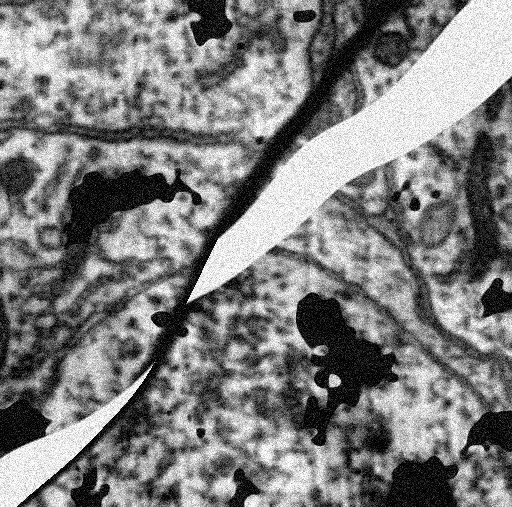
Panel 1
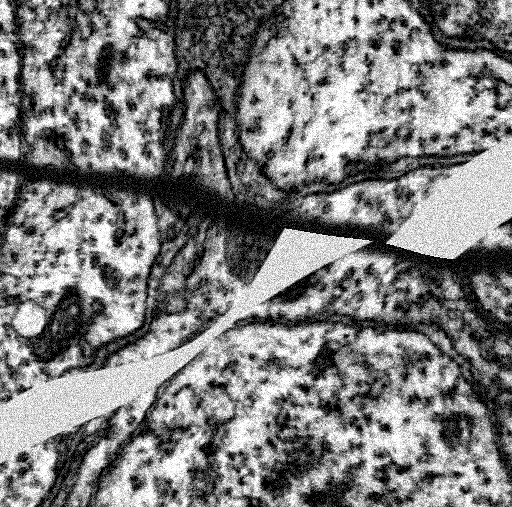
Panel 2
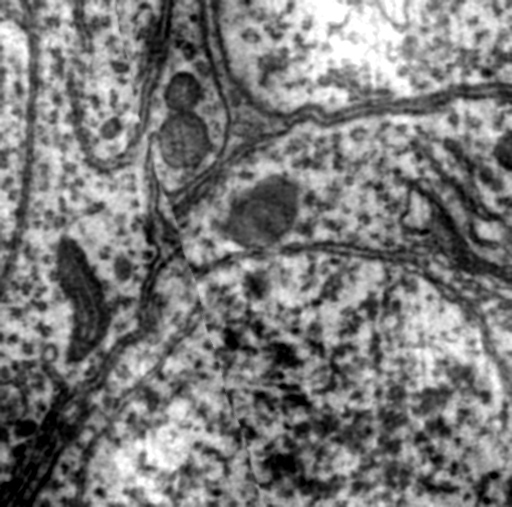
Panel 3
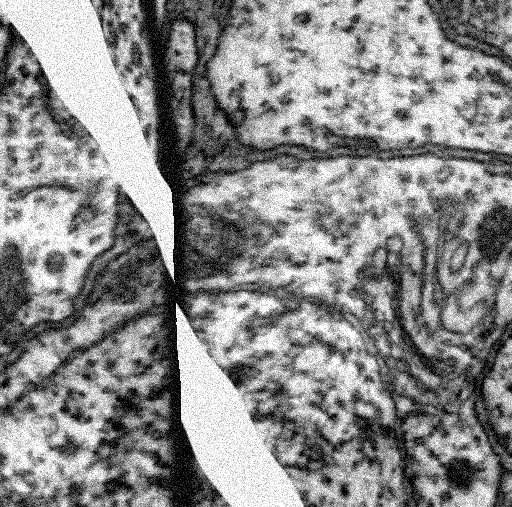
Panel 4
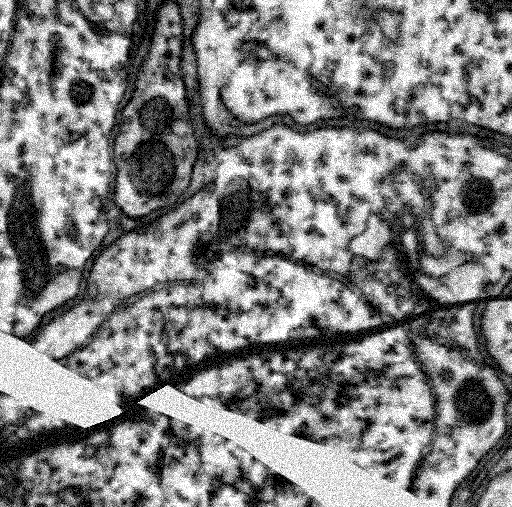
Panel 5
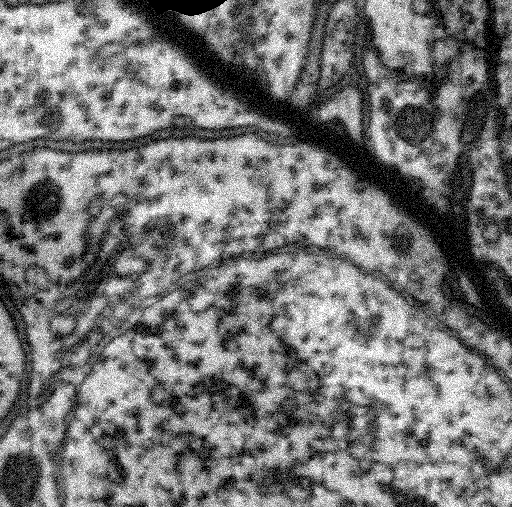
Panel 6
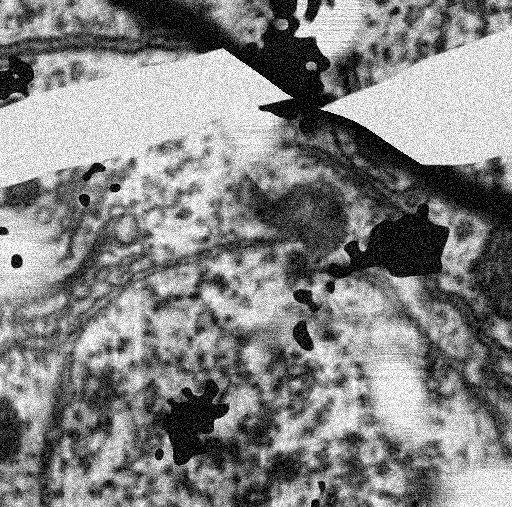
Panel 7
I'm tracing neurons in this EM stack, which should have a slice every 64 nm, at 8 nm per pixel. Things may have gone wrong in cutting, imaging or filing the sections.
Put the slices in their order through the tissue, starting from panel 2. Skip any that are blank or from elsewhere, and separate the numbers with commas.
2, 4, 7, 3, 5, 1, 6

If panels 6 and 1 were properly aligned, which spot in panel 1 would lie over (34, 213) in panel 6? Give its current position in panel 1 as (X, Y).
(9, 187)

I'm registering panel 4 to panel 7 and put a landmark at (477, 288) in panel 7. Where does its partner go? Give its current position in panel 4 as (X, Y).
(19, 315)

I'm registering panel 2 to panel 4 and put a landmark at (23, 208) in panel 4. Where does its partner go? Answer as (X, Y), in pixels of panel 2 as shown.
(69, 225)

